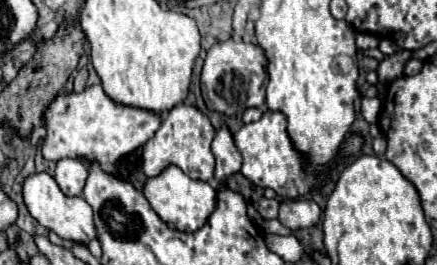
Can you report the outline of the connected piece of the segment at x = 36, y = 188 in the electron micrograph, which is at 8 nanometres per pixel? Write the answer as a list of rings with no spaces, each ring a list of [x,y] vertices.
[[[35,172],[35,174],[27,176],[23,182],[23,200],[25,200],[29,214],[41,226],[45,226],[47,230],[53,230],[57,236],[61,236],[65,240],[73,240],[73,242],[85,242],[85,244],[89,244],[89,240],[97,238],[91,206],[81,196],[69,198],[67,194],[63,194],[51,174]]]

